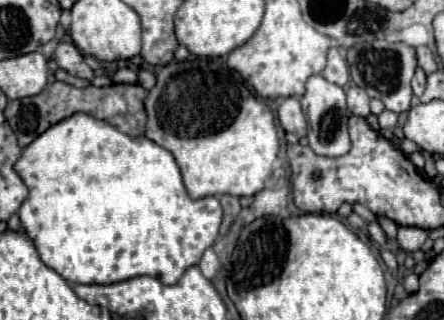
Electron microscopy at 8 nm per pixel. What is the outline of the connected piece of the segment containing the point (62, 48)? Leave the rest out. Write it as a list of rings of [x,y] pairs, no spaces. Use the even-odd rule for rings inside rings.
[[[60,42],[56,46],[54,60],[56,60],[58,68],[66,70],[68,74],[74,74],[74,76],[80,76],[86,80],[92,80],[92,76],[94,76],[90,66],[84,62],[84,56],[80,54],[80,50],[72,42]]]

